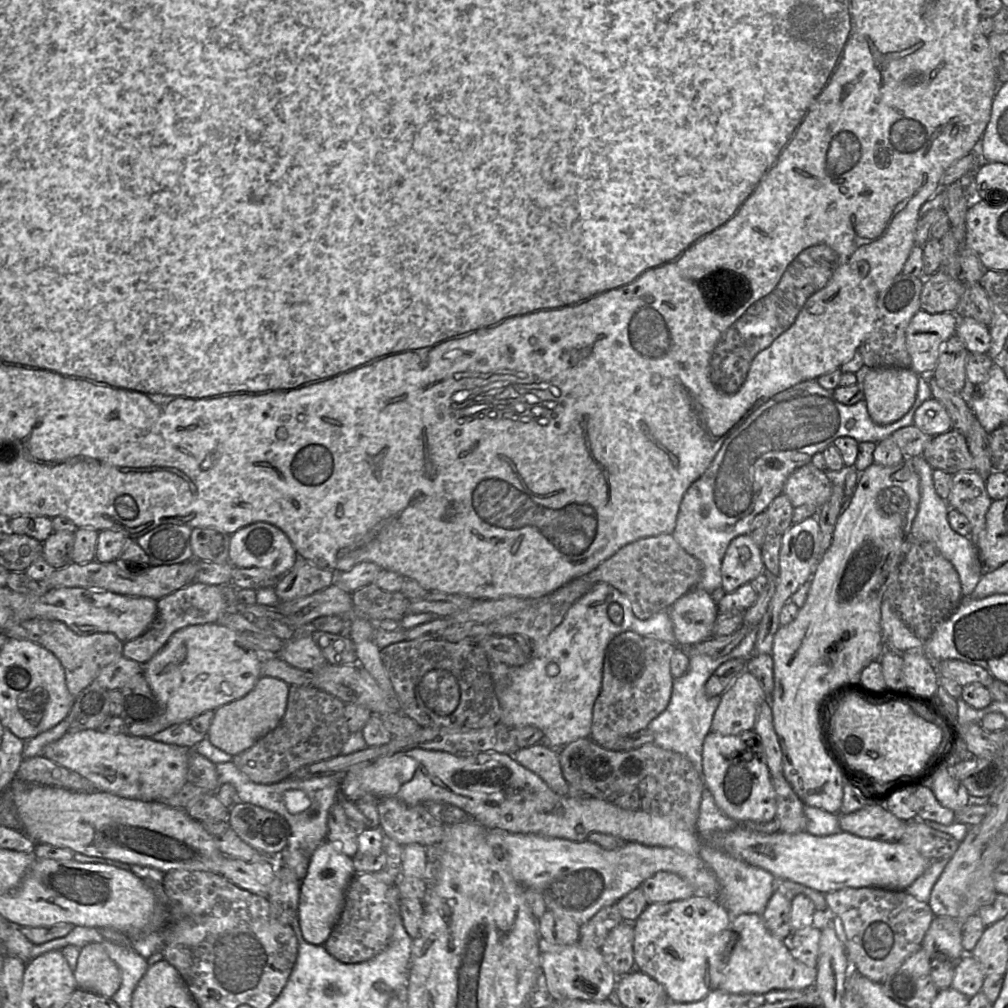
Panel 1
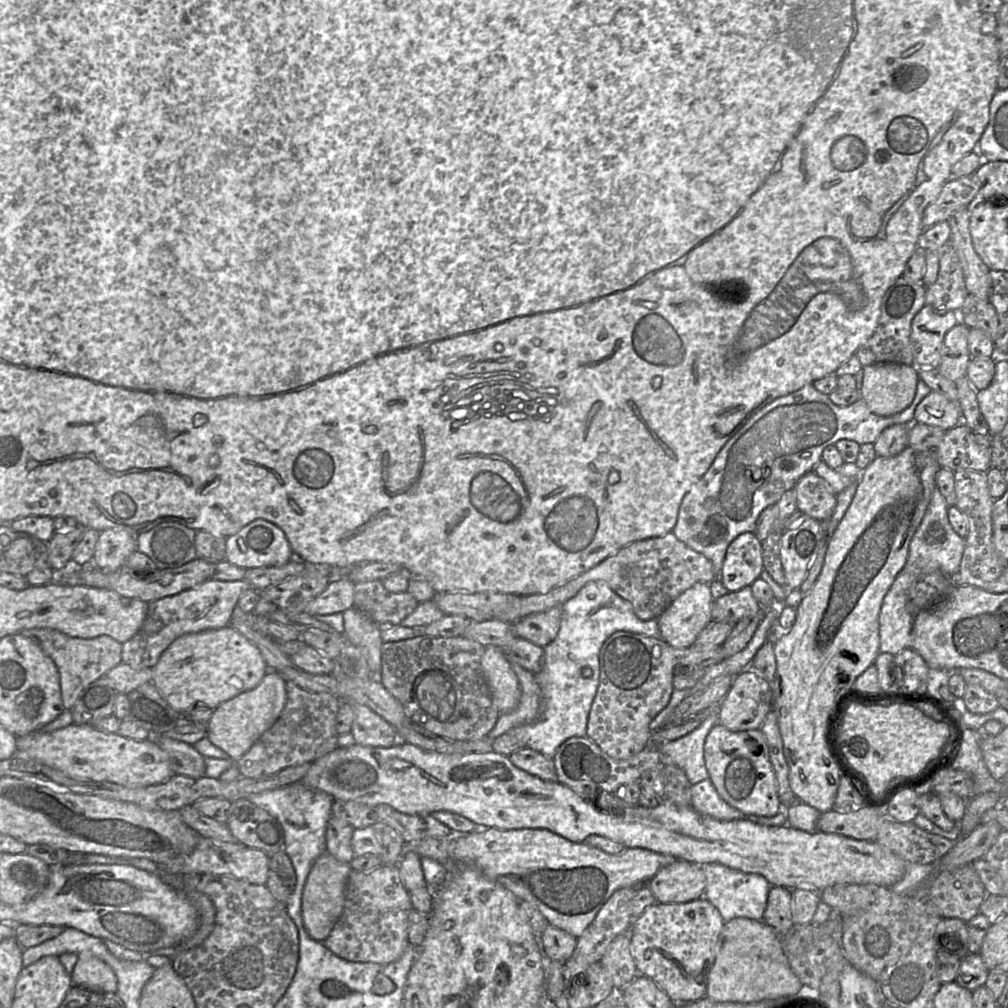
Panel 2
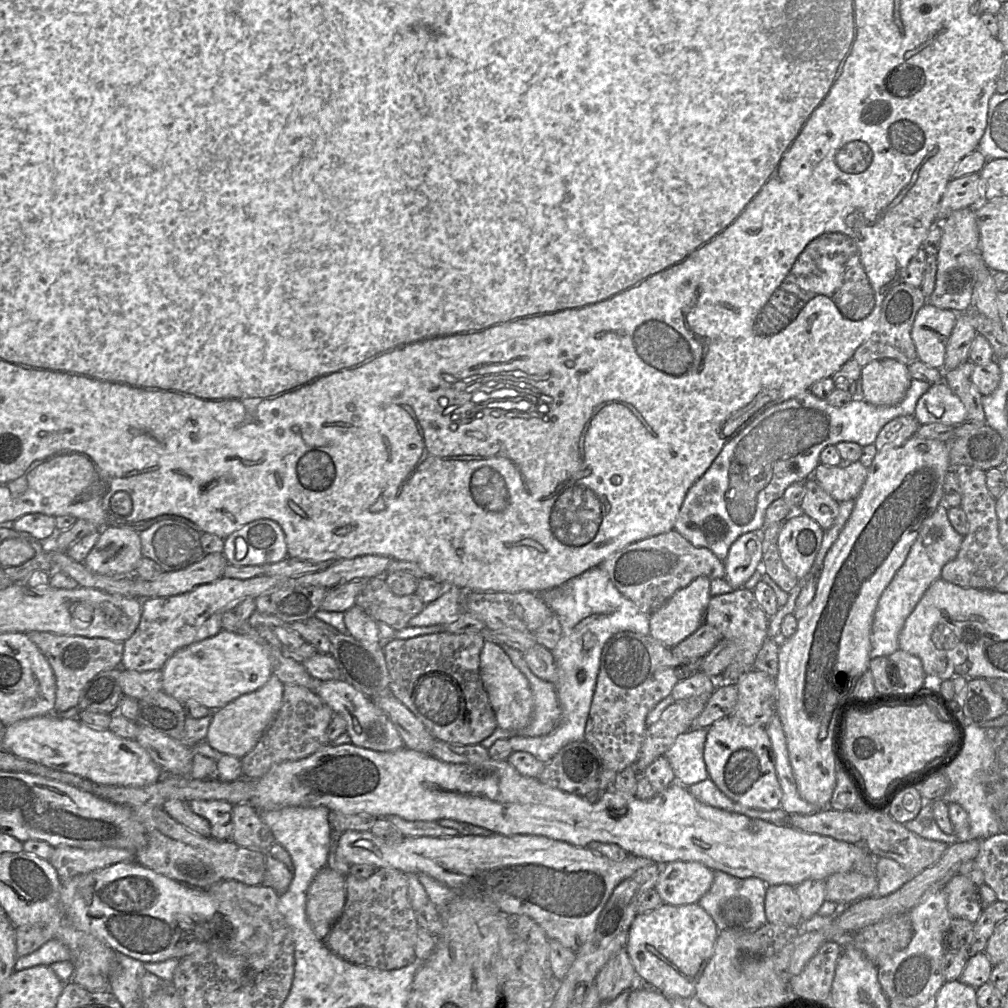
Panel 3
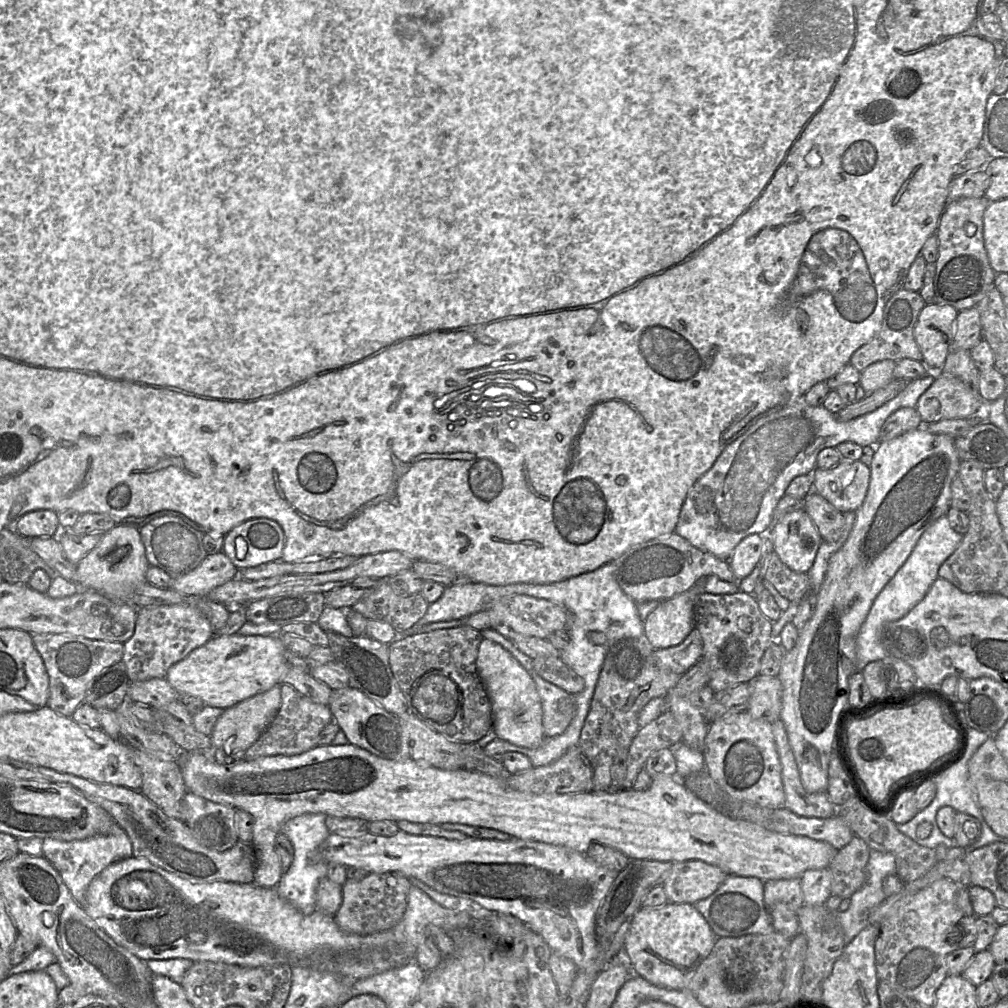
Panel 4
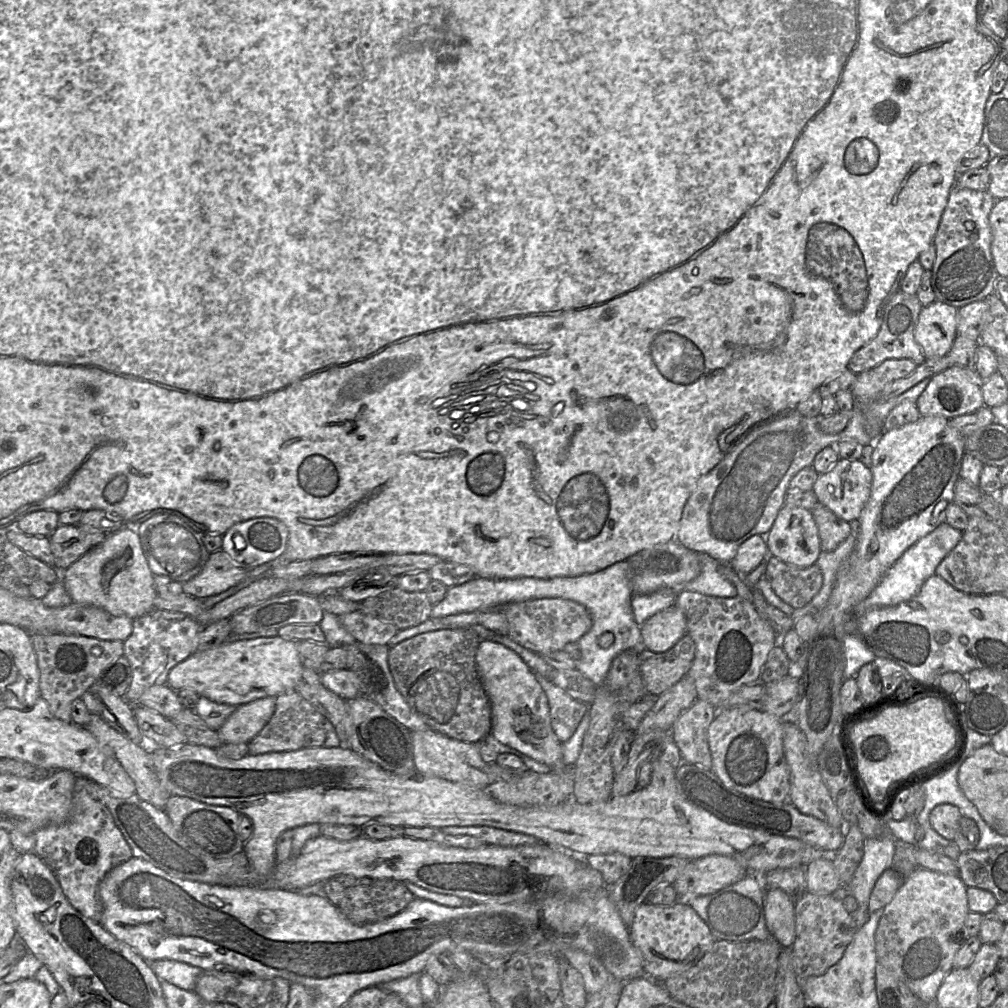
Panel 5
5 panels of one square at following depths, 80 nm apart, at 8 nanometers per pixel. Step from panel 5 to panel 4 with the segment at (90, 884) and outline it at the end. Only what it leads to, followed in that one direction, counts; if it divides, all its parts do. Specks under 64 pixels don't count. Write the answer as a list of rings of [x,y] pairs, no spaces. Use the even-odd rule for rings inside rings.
[[[115,823],[109,832],[84,840],[62,841],[45,838],[42,843],[42,856],[60,874],[73,899],[84,907],[88,886],[95,876],[111,864],[133,857],[133,848],[125,831]]]

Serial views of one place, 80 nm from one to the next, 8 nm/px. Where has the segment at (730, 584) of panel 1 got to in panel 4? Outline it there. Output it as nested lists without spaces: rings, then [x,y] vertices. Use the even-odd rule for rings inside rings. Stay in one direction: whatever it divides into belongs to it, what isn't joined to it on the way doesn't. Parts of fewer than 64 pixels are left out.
[[[757,533],[745,537],[736,546],[728,562],[738,581],[753,571],[761,558],[762,550],[763,536]]]

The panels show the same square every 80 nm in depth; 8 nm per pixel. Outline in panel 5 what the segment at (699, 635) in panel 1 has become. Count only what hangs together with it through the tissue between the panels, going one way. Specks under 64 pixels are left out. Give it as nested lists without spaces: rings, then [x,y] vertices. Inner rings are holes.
[[[675,605],[649,617],[641,629],[641,647],[661,653],[672,648],[687,632],[686,616]]]

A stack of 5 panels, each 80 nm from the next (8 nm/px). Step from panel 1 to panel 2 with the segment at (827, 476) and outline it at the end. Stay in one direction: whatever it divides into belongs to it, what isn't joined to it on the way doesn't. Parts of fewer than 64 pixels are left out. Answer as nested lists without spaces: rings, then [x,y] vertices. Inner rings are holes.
[[[814,471],[802,476],[793,488],[797,495],[797,510],[805,517],[820,522],[829,519],[836,507],[836,494]]]

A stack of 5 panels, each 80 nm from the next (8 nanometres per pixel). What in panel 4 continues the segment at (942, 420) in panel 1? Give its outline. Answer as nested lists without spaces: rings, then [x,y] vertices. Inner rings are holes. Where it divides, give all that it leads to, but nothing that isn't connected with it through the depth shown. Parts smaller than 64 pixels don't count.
[[[936,373],[932,385],[920,396],[916,410],[928,425],[947,419],[985,420],[985,402],[960,379]]]

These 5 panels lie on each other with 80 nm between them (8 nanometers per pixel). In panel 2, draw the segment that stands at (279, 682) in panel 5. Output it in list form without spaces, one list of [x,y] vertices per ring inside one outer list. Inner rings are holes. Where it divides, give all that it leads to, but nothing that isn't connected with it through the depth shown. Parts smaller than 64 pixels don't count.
[[[227,625],[174,640],[152,667],[152,682],[181,716],[193,708],[216,709],[222,703],[254,689],[269,668],[259,651],[246,637]]]

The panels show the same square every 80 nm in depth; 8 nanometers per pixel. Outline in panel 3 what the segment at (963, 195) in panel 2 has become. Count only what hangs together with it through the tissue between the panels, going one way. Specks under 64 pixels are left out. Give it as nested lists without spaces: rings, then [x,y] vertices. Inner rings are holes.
[[[979,173],[951,179],[938,207],[937,224],[956,210],[975,208],[981,198],[982,180]]]

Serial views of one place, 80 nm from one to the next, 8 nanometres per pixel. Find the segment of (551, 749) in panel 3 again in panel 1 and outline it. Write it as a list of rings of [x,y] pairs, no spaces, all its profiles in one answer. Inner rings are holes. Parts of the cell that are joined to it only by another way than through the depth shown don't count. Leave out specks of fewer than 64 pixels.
[[[605,582],[594,583],[587,593],[570,606],[560,625],[546,637],[532,641],[532,656],[526,664],[509,666],[506,677],[496,680],[495,695],[501,708],[499,722],[510,729],[525,726],[538,728],[544,734],[543,744],[554,750],[560,750],[579,738],[588,738],[591,734],[593,705],[602,685],[605,650],[615,636],[626,631],[679,646],[669,610],[659,612],[648,620],[640,620],[635,616],[627,596]]]

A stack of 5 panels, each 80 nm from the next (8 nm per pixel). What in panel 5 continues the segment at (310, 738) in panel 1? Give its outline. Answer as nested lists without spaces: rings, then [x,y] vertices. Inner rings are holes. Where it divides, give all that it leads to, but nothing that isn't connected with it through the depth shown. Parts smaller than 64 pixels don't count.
[[[295,690],[276,697],[275,711],[263,729],[248,743],[249,755],[295,751],[303,748],[307,735],[323,726],[327,719]]]

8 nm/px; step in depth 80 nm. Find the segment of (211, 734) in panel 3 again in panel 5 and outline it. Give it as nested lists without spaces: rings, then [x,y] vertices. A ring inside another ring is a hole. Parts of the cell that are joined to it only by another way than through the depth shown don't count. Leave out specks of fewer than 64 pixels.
[[[264,697],[239,705],[217,730],[223,744],[248,744],[268,723],[276,706],[276,697]]]

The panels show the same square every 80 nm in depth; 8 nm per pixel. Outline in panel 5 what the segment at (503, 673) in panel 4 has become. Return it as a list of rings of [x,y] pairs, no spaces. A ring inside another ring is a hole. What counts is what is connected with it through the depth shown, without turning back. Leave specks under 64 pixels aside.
[[[482,640],[476,652],[476,666],[491,704],[490,735],[499,742],[548,765],[561,769],[563,743],[553,731],[547,696],[533,671],[512,650],[490,640]]]

